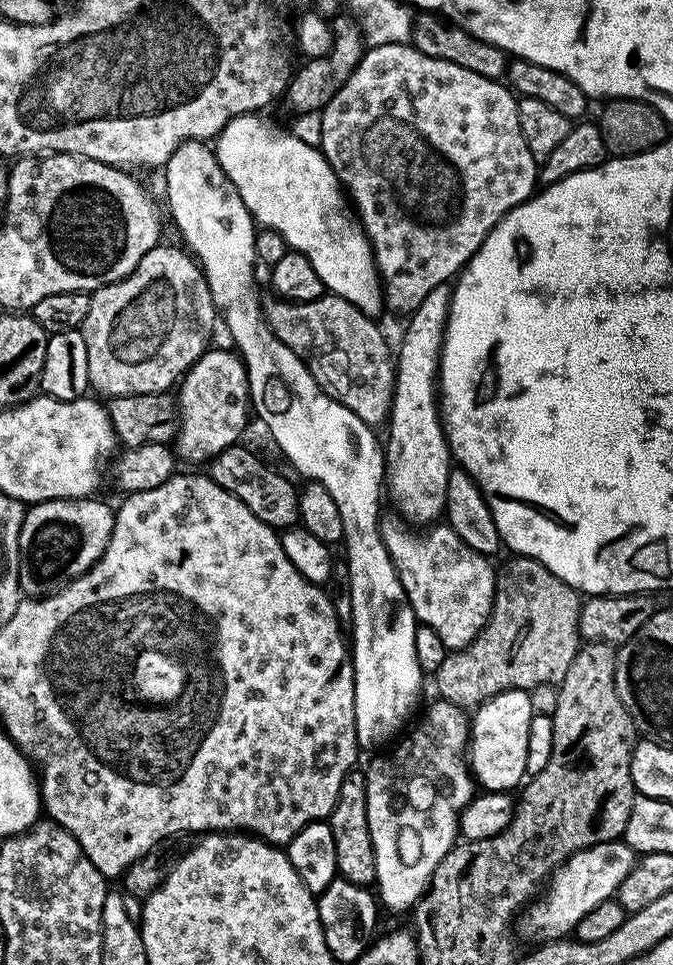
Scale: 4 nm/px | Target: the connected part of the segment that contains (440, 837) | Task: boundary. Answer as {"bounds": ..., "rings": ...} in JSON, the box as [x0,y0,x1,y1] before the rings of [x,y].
{"bounds":[366,700,474,912],"rings":[[[433,700],[433,704],[425,710],[424,717],[415,721],[416,729],[408,737],[405,735],[393,752],[378,757],[366,768],[366,814],[374,844],[374,888],[379,903],[383,907],[385,904],[392,912],[415,909],[421,896],[428,891],[434,870],[438,870],[438,862],[442,862],[442,858],[457,843],[460,811],[474,795],[474,777],[466,759],[470,735],[469,713],[449,700]]]}

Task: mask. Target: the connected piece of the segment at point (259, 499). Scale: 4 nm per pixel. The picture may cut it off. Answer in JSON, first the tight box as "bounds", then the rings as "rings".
{"bounds":[207,442,300,530],"rings":[[[237,442],[219,452],[207,465],[207,475],[211,476],[214,482],[218,482],[218,486],[222,486],[222,490],[234,494],[234,498],[238,498],[238,502],[242,502],[242,506],[246,506],[246,510],[250,510],[250,514],[254,514],[254,518],[266,522],[271,528],[277,530],[287,530],[293,527],[300,518],[297,485],[292,485],[282,473],[275,472],[266,461],[259,460],[250,449],[243,448],[242,445],[243,443]]]}

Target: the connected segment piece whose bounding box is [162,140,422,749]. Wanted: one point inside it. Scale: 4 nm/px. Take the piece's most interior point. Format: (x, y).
(329, 445)

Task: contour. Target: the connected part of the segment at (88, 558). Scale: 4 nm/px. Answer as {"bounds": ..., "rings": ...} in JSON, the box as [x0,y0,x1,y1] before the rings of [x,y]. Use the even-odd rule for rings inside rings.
{"bounds":[18,498,116,598],"rings":[[[97,498],[79,500],[47,500],[41,504],[31,505],[24,513],[22,530],[18,534],[20,551],[20,591],[25,597],[39,598],[50,596],[60,588],[65,588],[72,580],[77,580],[106,550],[110,534],[114,530],[116,517],[113,505],[103,504]]]}

